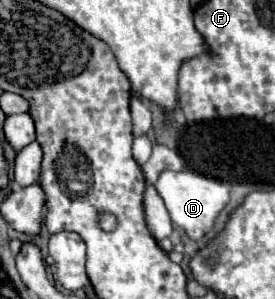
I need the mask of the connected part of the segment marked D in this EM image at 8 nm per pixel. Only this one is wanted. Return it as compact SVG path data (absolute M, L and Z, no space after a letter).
M165 171L161 173L155 187L165 201L165 207L173 223L181 227L191 241L199 241L213 229L219 213L229 205L229 199L231 199L227 185L221 185L221 181L213 181L209 177L201 177L199 173L193 173L193 171L181 171L181 173Z

